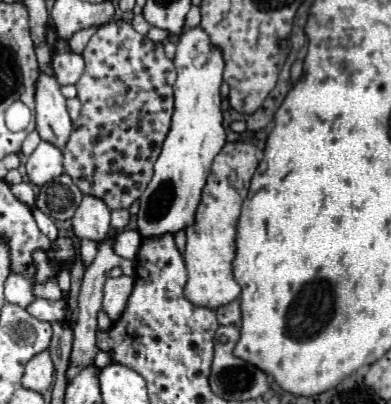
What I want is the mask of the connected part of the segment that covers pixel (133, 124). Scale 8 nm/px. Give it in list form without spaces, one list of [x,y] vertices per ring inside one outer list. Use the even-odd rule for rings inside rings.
[[[110,20],[100,26],[84,48],[82,56],[86,60],[86,68],[76,82],[82,112],[74,122],[74,132],[64,148],[64,168],[72,182],[82,190],[82,194],[100,196],[110,210],[130,208],[130,204],[140,198],[148,186],[148,180],[152,178],[152,166],[170,128],[174,102],[172,84],[176,80],[176,68],[172,60],[166,58],[162,44],[152,42],[144,34],[138,34],[132,24],[124,20]]]

